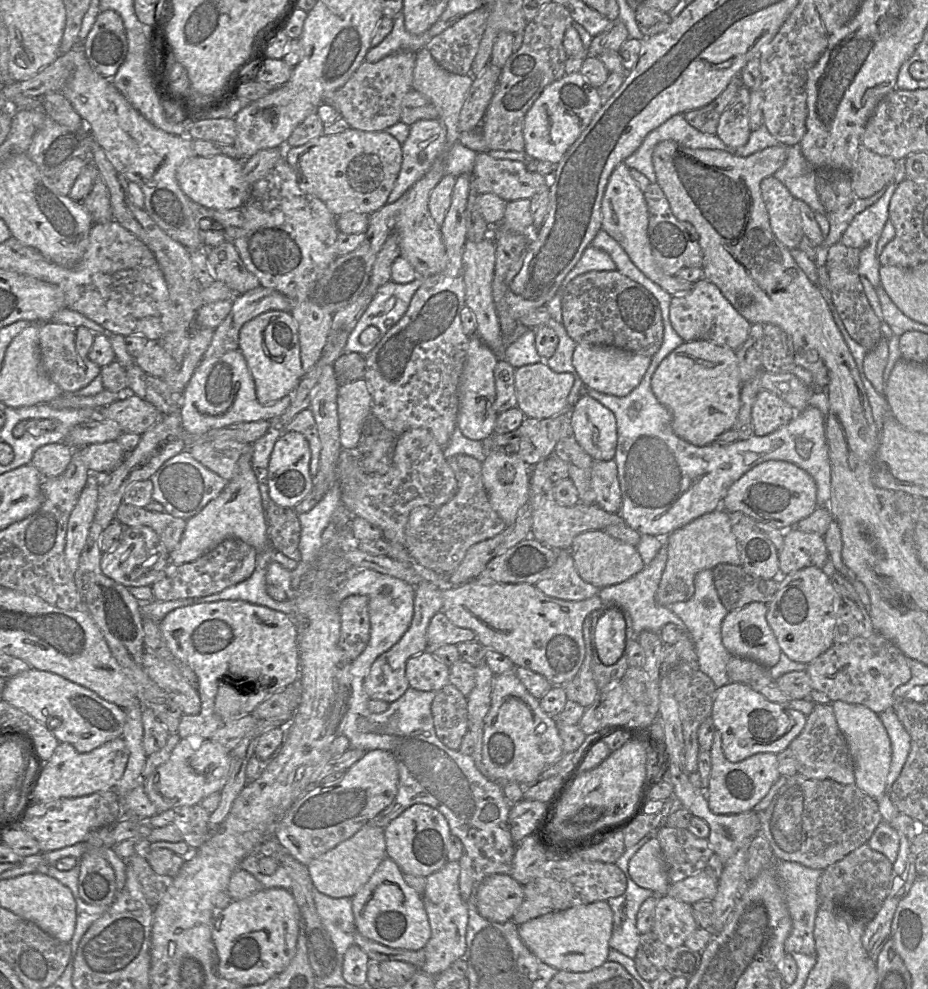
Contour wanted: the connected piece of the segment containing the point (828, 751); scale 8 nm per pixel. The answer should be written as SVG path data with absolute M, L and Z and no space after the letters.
M814 703L801 733L789 745L797 761L797 773L809 779L831 779L840 784L855 783L854 761L838 727L831 703Z

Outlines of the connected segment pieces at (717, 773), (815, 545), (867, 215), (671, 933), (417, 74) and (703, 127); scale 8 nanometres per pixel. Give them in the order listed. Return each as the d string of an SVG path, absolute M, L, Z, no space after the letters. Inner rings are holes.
M717 730L714 732L710 755L711 773L705 796L709 809L715 814L738 814L753 810L781 776L777 754L772 752L756 753L740 762L730 762L724 755L721 734Z
M794 527L784 532L782 549L779 551L781 575L806 568L823 569L828 561L828 553L823 536L803 532Z
M891 182L885 193L871 206L857 214L843 233L840 242L859 252L859 276L865 276L877 288L880 282L881 267L876 256L878 240L889 218L889 204L896 190Z
M667 894L659 896L652 931L662 943L669 948L683 945L687 937L697 928L691 904Z
M425 47L416 53L413 89L425 95L437 108L439 119L446 126L446 150L459 142L461 133L458 127L459 115L473 81L474 77L470 74L458 75L443 69Z
M739 75L733 77L724 91L712 102L683 113L685 120L702 133L716 135L719 118L738 90L744 86Z

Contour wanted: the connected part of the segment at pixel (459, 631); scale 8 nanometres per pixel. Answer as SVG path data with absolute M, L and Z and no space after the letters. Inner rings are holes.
M442 611L432 617L427 628L428 649L475 640L476 634L472 630L455 626Z

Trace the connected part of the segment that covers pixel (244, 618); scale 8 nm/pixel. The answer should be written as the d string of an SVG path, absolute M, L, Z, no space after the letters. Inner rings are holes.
M242 600L216 601L176 608L159 622L159 626L172 654L187 664L198 677L201 711L198 715L182 715L177 731L182 739L189 736L210 739L225 724L214 710L222 681L229 686L232 683L238 691L250 695L241 709L241 715L251 714L264 700L299 681L298 630L294 619L282 612Z

